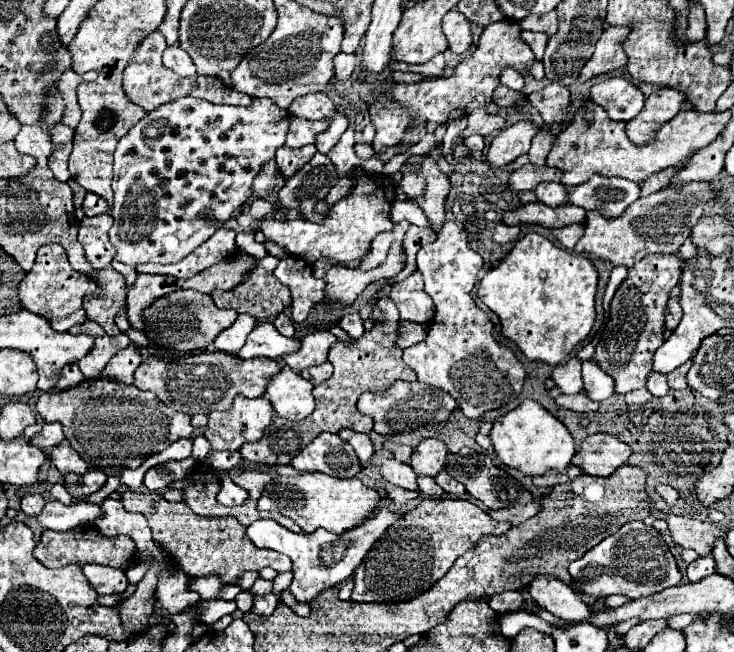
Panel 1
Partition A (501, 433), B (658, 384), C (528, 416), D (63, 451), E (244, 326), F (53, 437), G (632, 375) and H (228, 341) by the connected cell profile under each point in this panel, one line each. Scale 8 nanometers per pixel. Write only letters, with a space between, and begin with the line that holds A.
A C
B
D
E H
F
G

